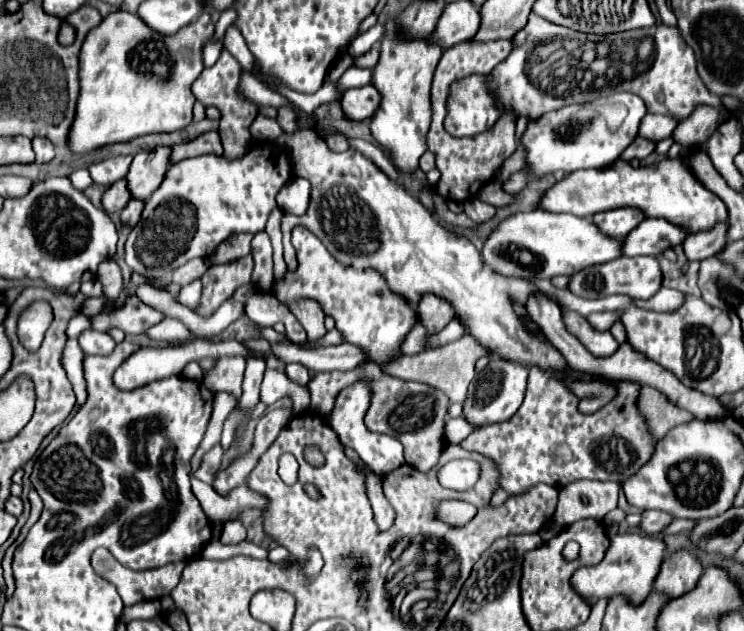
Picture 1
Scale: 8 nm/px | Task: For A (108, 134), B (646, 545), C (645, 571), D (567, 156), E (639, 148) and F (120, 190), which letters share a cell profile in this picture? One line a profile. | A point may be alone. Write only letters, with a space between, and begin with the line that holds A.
A
B C
D
E
F

